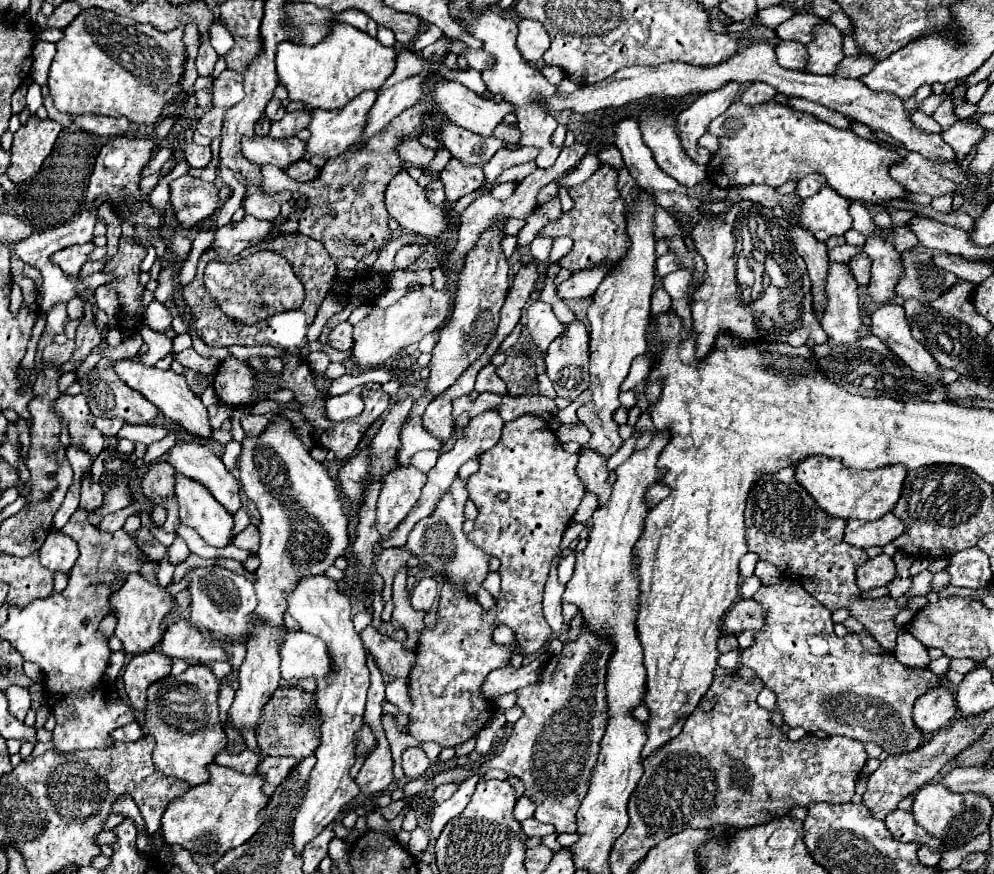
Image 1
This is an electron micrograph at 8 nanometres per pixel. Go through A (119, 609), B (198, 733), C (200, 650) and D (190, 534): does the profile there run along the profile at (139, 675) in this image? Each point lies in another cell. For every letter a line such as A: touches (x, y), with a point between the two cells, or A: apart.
A: touches (144, 652)
B: touches (147, 689)
C: touches (164, 653)
D: apart

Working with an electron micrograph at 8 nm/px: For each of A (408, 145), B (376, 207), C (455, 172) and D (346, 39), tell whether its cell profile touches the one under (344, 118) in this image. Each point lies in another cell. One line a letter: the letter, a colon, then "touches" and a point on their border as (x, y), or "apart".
A: apart
B: touches (335, 156)
C: apart
D: touches (344, 104)

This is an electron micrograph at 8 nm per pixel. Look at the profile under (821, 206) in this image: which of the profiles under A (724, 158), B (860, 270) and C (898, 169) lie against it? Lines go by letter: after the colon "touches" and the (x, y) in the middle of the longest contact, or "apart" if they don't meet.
A: touches (837, 192)
B: apart
C: apart

